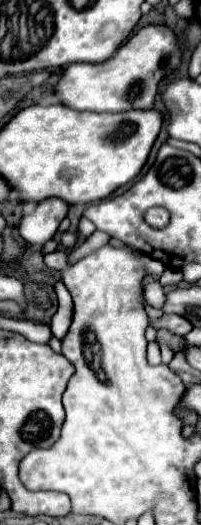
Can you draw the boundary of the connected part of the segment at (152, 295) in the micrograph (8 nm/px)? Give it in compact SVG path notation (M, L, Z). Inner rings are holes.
M146 281L146 301L150 307L162 309L164 293L162 293L162 285L158 281Z

